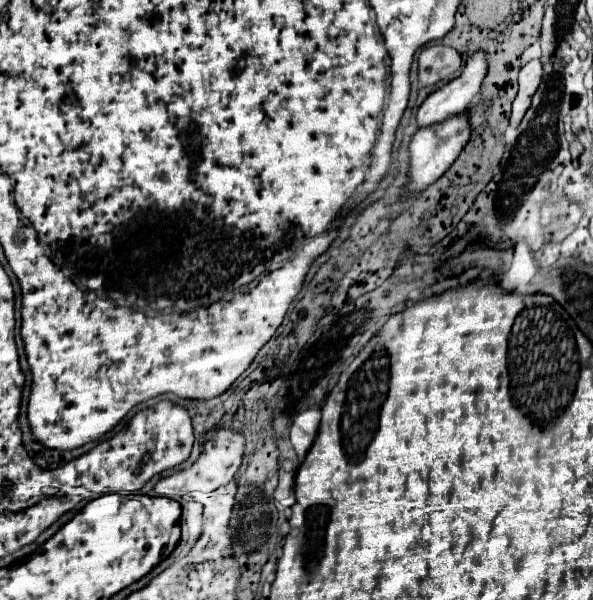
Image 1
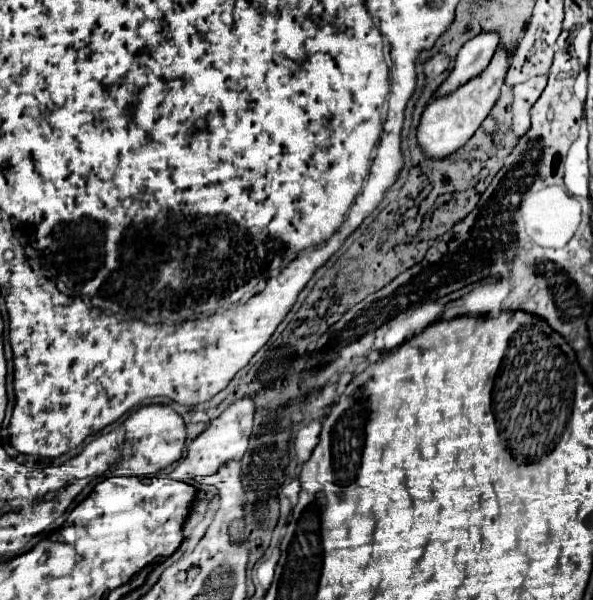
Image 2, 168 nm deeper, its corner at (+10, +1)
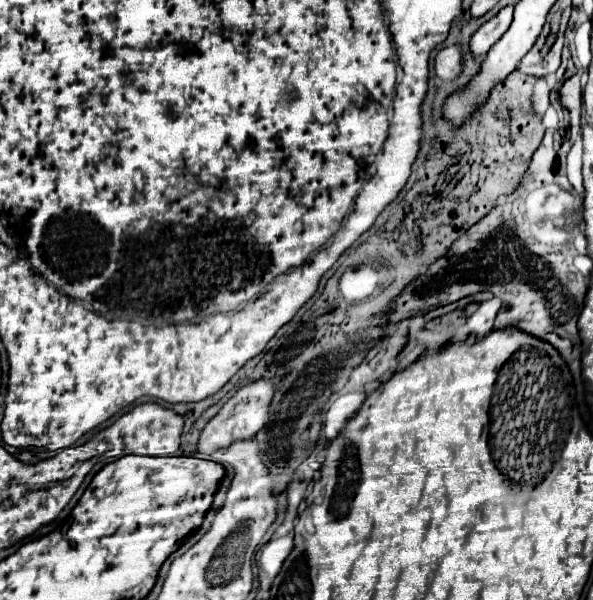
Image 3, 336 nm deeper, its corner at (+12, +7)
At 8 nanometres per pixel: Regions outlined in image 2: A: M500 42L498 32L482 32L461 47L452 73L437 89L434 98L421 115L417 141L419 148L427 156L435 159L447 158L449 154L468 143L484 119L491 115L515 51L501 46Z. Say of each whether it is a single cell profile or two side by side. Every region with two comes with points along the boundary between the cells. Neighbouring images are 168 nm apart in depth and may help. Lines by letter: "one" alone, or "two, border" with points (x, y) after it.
A: two, border (499, 44), (487, 66), (479, 73), (448, 94), (434, 97)

